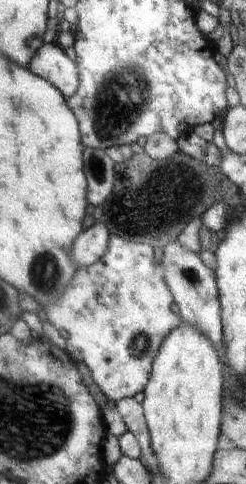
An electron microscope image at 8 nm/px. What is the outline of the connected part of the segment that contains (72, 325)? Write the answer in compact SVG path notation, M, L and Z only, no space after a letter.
M111 233L108 252L96 264L77 269L61 299L51 303L42 312L44 319L51 325L69 333L65 349L77 363L83 362L87 365L97 387L116 404L127 398L127 395L133 398L135 393L143 391L145 385L148 385L152 364L160 346L164 344L169 333L181 325L182 319L171 309L171 305L173 294L165 281L163 262L155 261L152 246L143 242L127 241Z

